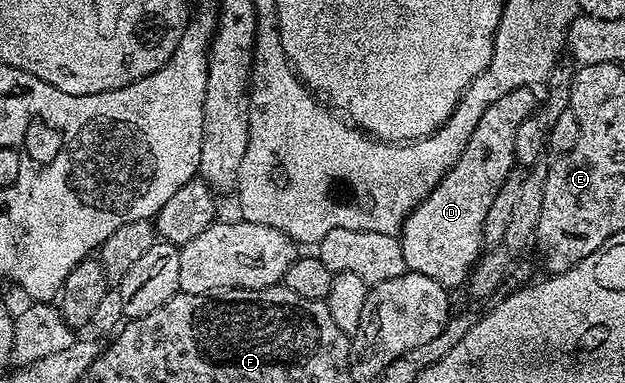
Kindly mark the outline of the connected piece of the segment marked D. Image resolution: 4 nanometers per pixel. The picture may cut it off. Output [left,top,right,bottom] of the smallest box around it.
[400,87,535,287]

